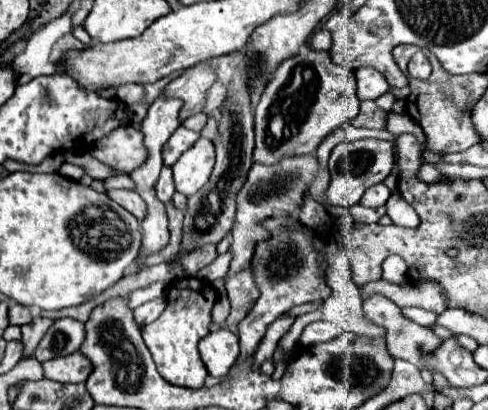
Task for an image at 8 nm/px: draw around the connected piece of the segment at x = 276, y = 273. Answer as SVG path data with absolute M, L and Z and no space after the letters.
M281 228L273 232L273 236L259 244L251 262L251 272L255 276L255 282L261 290L261 298L253 306L253 310L247 314L245 320L239 324L239 338L241 338L241 358L245 360L255 352L259 346L267 326L279 318L283 312L297 304L305 302L315 302L315 300L325 300L331 294L331 288L321 280L321 270L319 270L319 254L311 248L311 238L309 234L303 234L301 230L295 228Z

